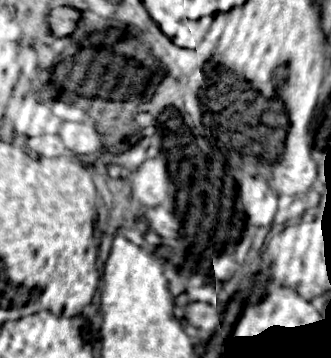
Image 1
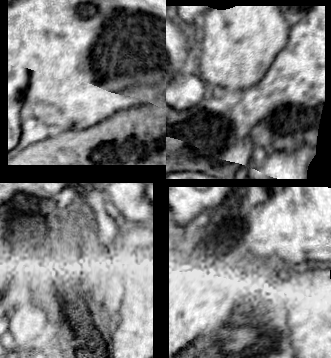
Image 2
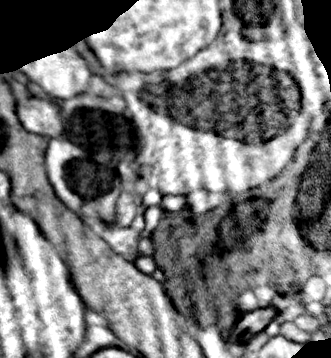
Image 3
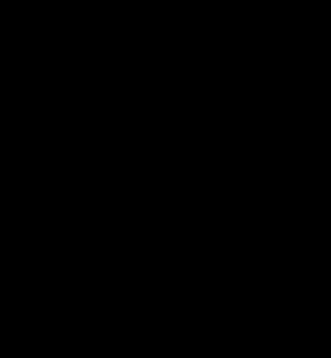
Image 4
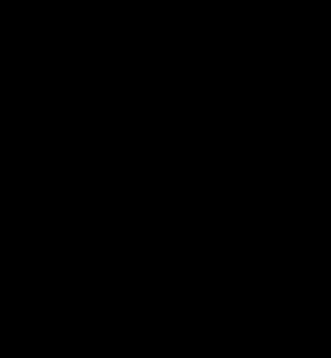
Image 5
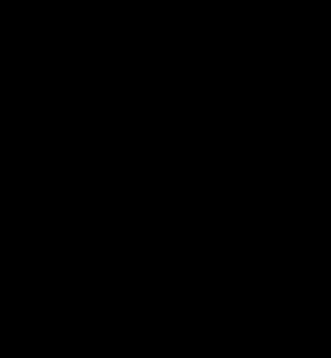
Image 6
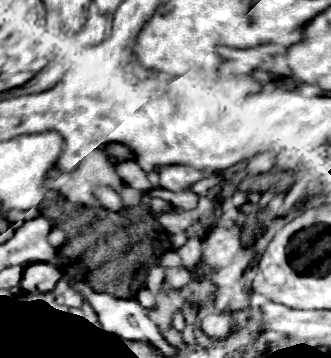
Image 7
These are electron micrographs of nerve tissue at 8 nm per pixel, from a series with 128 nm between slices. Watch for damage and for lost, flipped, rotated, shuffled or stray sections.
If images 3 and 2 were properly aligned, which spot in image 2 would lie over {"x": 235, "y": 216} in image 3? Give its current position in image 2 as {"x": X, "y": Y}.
{"x": 94, "y": 327}

